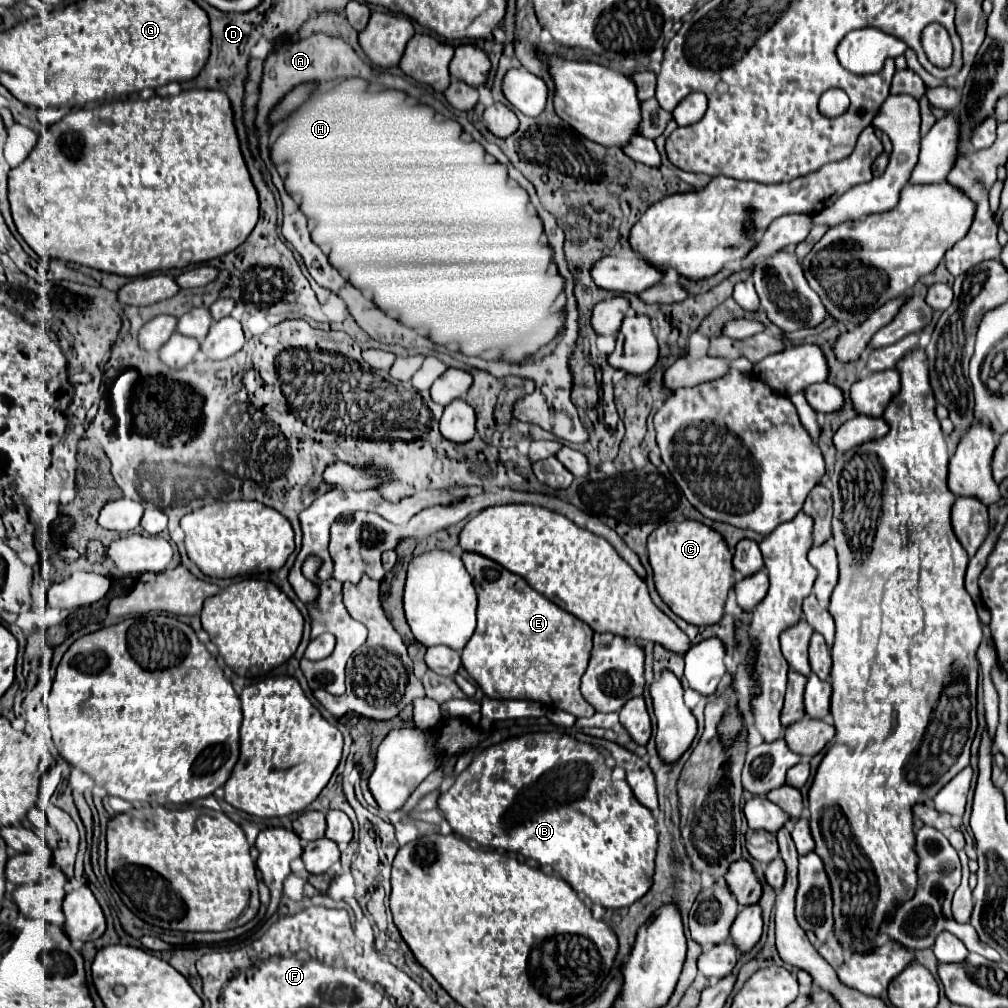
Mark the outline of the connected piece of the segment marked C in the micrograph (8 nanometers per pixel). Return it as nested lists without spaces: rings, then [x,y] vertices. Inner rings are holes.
[[[688,518],[682,522],[664,522],[648,538],[648,558],[654,570],[656,590],[676,616],[694,626],[720,622],[728,592],[736,584],[732,554],[720,532]]]

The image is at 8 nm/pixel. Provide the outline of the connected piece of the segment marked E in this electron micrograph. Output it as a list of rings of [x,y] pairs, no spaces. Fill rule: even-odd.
[[[462,552],[462,562],[470,576],[476,578],[474,586],[478,592],[478,626],[474,636],[462,650],[462,664],[466,666],[468,674],[482,686],[484,694],[498,700],[520,698],[536,700],[546,706],[554,704],[554,708],[566,710],[578,718],[592,716],[596,710],[580,694],[580,678],[586,672],[590,660],[594,630],[574,614],[562,610],[560,606],[538,594],[534,588],[530,588],[522,576],[500,570],[500,578],[496,578],[496,582],[488,582],[488,578],[484,578],[484,570],[480,570],[480,554]]]

